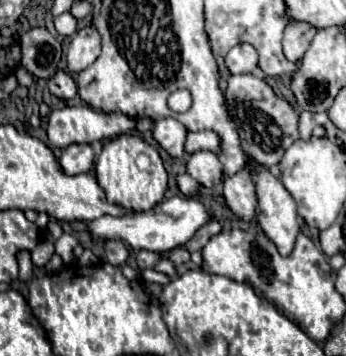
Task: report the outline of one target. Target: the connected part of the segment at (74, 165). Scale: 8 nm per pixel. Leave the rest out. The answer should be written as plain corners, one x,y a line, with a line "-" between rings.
72,144
64,148
58,162
66,174
88,172
94,164
94,148
90,144

